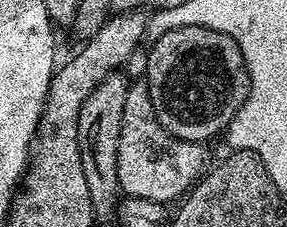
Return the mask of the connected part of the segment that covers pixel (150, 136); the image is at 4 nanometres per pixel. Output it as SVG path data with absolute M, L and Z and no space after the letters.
M145 81L130 82L124 96L124 121L120 123L120 152L116 152L118 189L125 197L177 203L206 173L206 148L203 143L189 142L165 130L156 116Z

